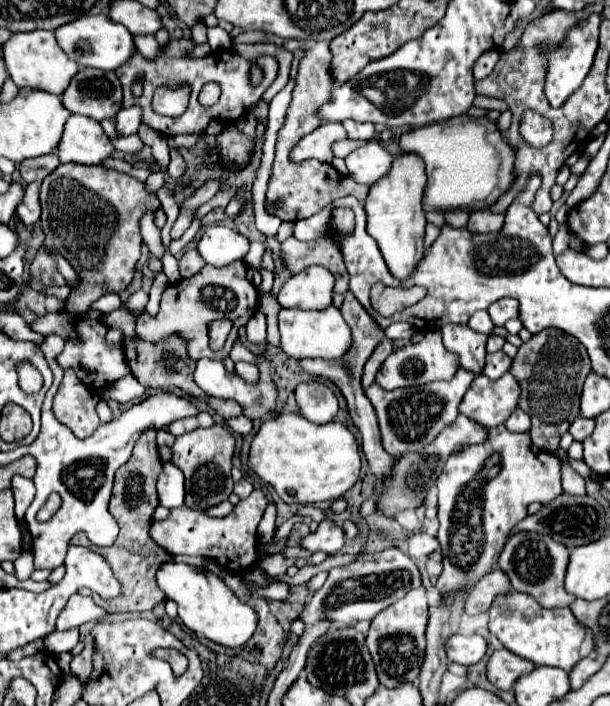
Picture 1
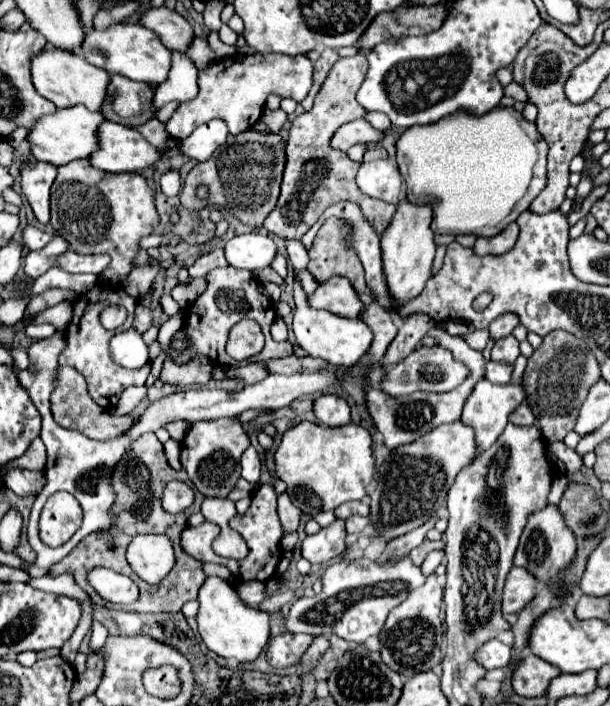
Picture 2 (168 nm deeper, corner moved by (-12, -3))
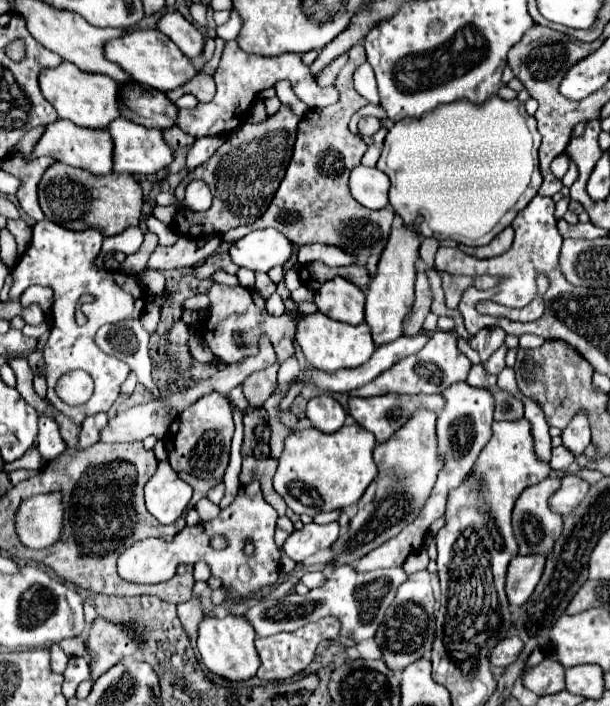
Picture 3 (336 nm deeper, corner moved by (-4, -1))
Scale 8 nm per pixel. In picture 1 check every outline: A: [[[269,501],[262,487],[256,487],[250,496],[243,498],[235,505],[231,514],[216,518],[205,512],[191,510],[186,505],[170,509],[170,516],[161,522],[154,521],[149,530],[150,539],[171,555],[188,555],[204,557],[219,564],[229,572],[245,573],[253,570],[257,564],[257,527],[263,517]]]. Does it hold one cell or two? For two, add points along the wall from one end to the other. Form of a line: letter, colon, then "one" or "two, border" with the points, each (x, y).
A: one

